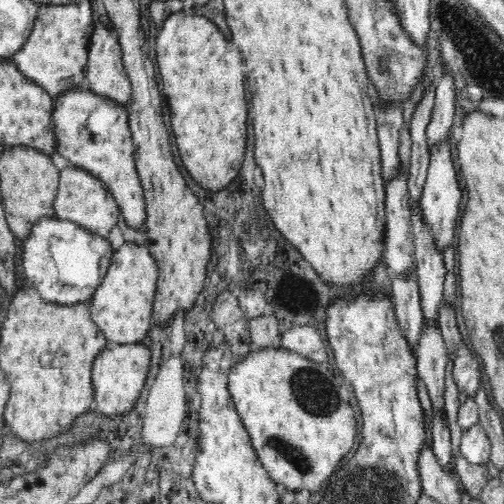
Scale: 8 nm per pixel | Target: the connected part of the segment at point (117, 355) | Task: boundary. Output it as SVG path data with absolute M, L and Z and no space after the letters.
M141 342L132 345L109 343L96 358L92 366L94 382L94 407L110 418L122 416L134 410L134 404L144 390L144 382L150 370L150 349Z

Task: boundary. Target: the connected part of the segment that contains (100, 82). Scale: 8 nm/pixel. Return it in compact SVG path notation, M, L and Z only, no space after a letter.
M96 22L94 27L88 44L88 89L93 94L127 106L132 85L124 71L120 43L116 34L102 23Z

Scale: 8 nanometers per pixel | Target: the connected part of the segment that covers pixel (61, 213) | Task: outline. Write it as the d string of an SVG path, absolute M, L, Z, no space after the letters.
M66 167L59 171L59 185L54 200L54 212L56 218L75 222L105 238L122 218L118 203L111 191L105 187L105 184L88 171L77 167Z

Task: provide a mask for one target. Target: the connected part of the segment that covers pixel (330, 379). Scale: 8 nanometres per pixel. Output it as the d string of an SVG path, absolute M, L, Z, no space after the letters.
M278 345L251 351L240 363L232 366L228 374L228 390L232 395L234 407L244 427L248 426L252 447L274 483L284 484L285 488L294 492L318 490L325 485L324 480L332 476L340 460L350 452L358 436L354 432L356 416L352 406L340 400L339 374L338 367L332 362L314 362Z

